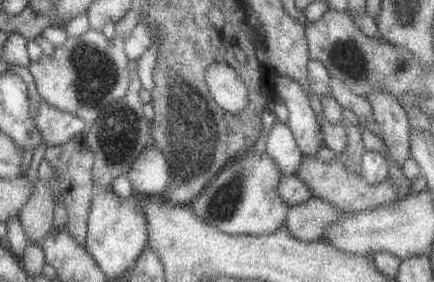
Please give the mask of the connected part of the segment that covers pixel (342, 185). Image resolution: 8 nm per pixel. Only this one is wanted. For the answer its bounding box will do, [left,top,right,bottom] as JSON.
[294,156,397,212]

